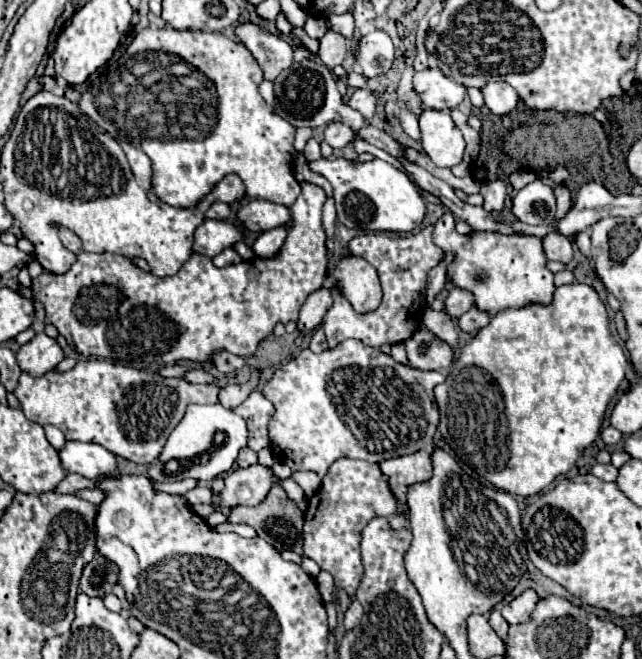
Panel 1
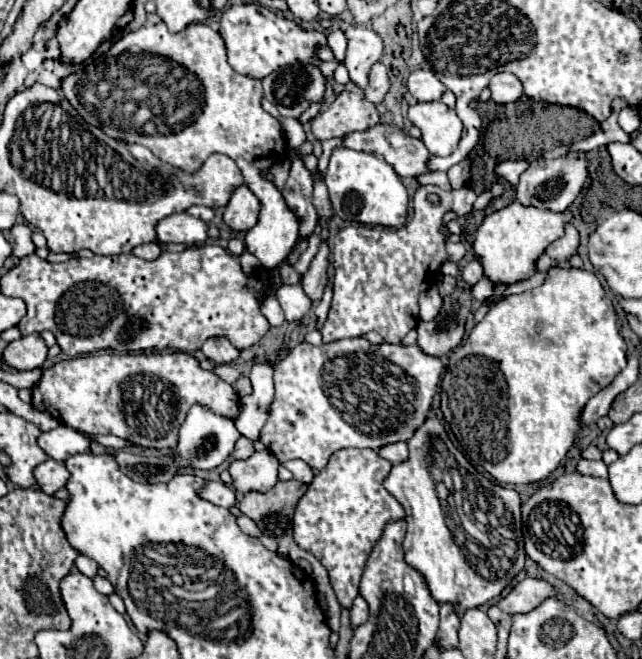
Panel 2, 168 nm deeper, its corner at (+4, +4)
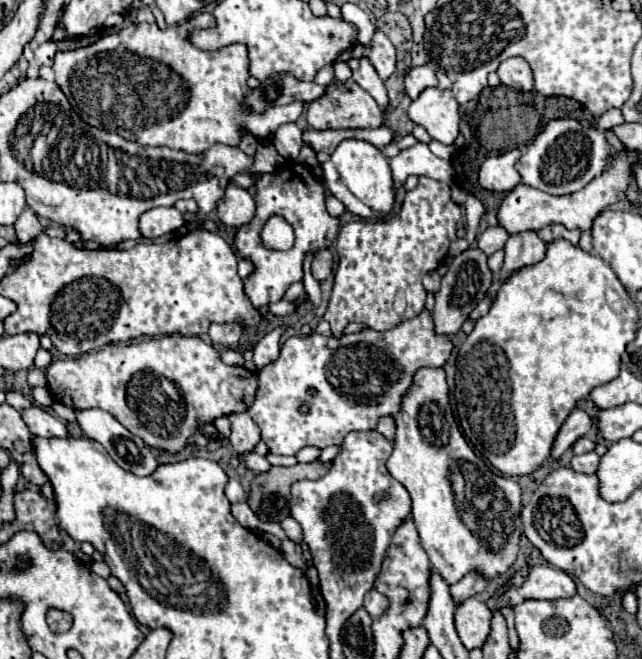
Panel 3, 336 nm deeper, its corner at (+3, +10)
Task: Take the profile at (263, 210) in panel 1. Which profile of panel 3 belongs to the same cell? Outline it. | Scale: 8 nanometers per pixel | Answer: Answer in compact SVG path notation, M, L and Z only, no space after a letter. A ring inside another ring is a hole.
M229 182L225 196L217 204L217 216L225 226L241 228L255 216L255 198L245 188Z

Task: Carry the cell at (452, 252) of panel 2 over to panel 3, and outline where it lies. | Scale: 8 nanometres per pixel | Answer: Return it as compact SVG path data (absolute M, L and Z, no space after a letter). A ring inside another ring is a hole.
M467 196L467 202L465 202L465 212L467 212L467 234L465 239L469 244L475 242L475 232L477 232L477 226L479 226L479 218L483 214L483 204L479 198L475 196Z

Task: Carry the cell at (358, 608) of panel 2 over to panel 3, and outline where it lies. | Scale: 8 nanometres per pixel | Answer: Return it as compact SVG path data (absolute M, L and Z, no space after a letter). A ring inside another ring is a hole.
M377 590L367 592L365 602L363 602L363 608L369 612L369 616L371 616L371 618L381 616L381 614L387 610L387 606L389 606L389 600L387 600L383 594L379 594Z

